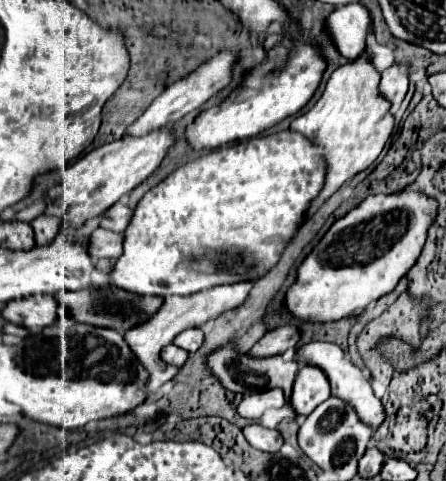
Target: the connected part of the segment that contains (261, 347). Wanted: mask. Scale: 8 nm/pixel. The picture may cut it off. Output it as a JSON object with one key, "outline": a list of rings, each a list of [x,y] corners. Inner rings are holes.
{"outline":[[[282,325],[268,331],[250,351],[252,357],[270,357],[282,355],[288,349],[294,349],[300,341],[300,329],[296,325]]]}

